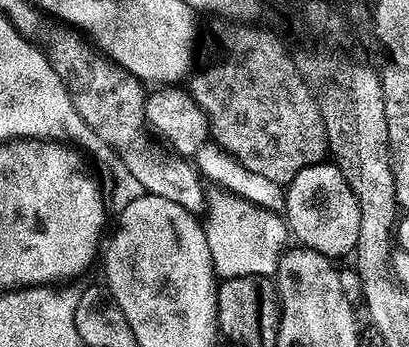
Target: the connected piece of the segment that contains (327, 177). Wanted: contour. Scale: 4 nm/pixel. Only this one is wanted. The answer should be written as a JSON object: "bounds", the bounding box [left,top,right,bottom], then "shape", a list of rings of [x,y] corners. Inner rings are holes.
{"bounds":[284,161,360,257],"shape":[[[322,161],[300,171],[287,185],[284,203],[288,230],[300,246],[310,247],[326,257],[348,256],[355,251],[359,241],[360,205],[338,166]]]}

